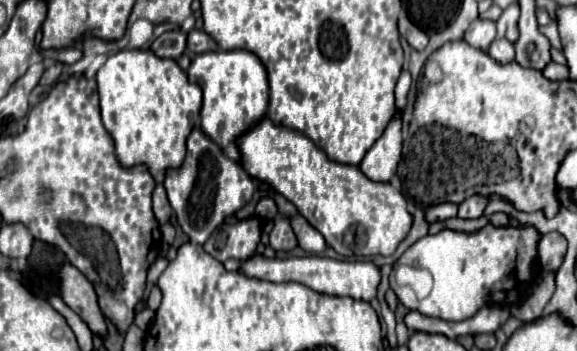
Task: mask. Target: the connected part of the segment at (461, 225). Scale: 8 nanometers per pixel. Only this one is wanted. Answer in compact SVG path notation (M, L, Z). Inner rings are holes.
M480 216L476 220L460 220L460 218L450 218L450 220L444 220L444 222L436 222L432 224L430 232L436 234L444 228L448 230L454 230L454 232L478 232L480 228L484 228L488 224L488 218L486 216Z

